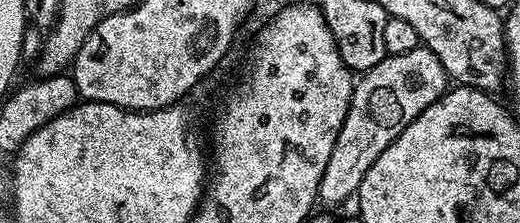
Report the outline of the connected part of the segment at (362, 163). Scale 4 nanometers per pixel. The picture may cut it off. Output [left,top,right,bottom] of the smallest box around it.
[319,47,450,205]

